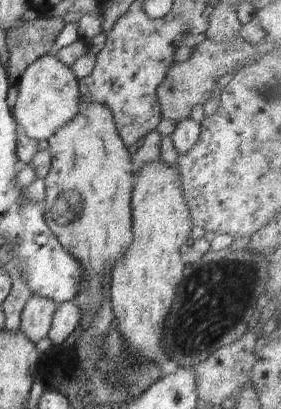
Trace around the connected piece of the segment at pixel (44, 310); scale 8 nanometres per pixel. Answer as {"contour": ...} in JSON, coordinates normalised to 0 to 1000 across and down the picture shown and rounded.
{"contour":[[[110,721],[71,768],[71,804],[114,839],[171,822],[192,763],[210,743],[192,733]]]}

